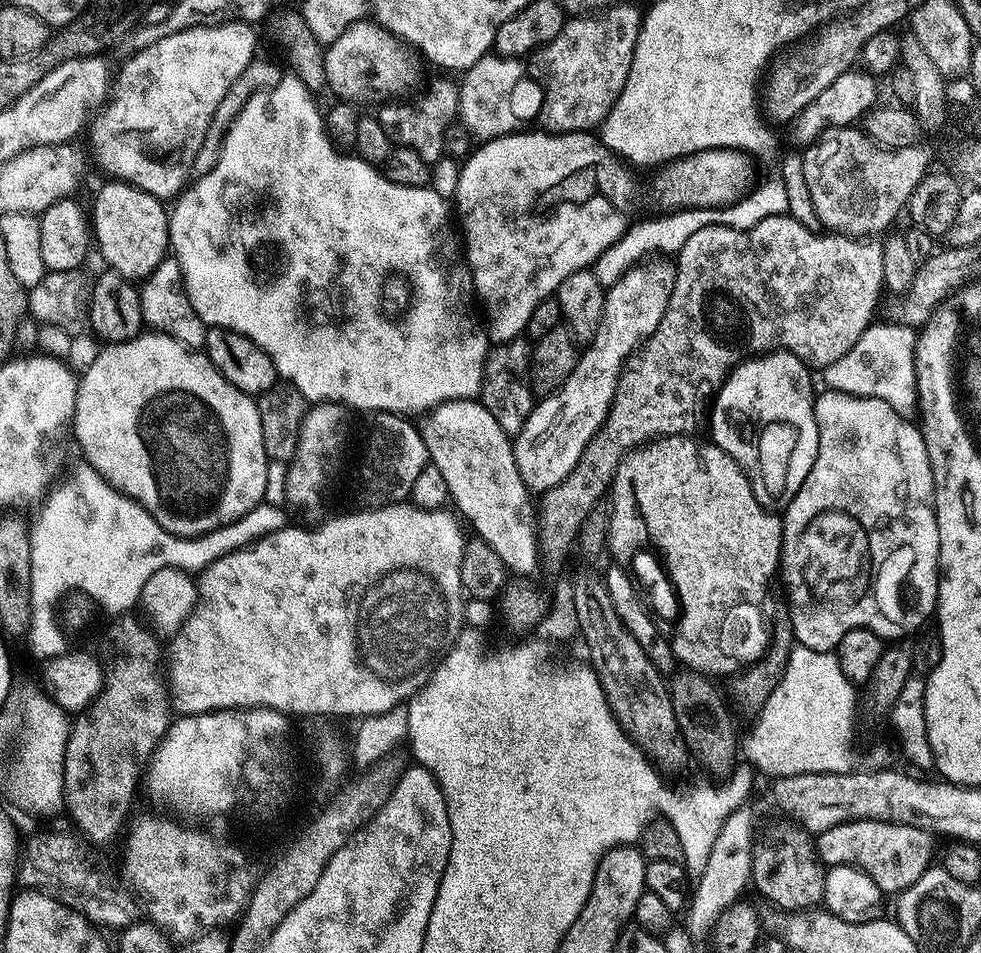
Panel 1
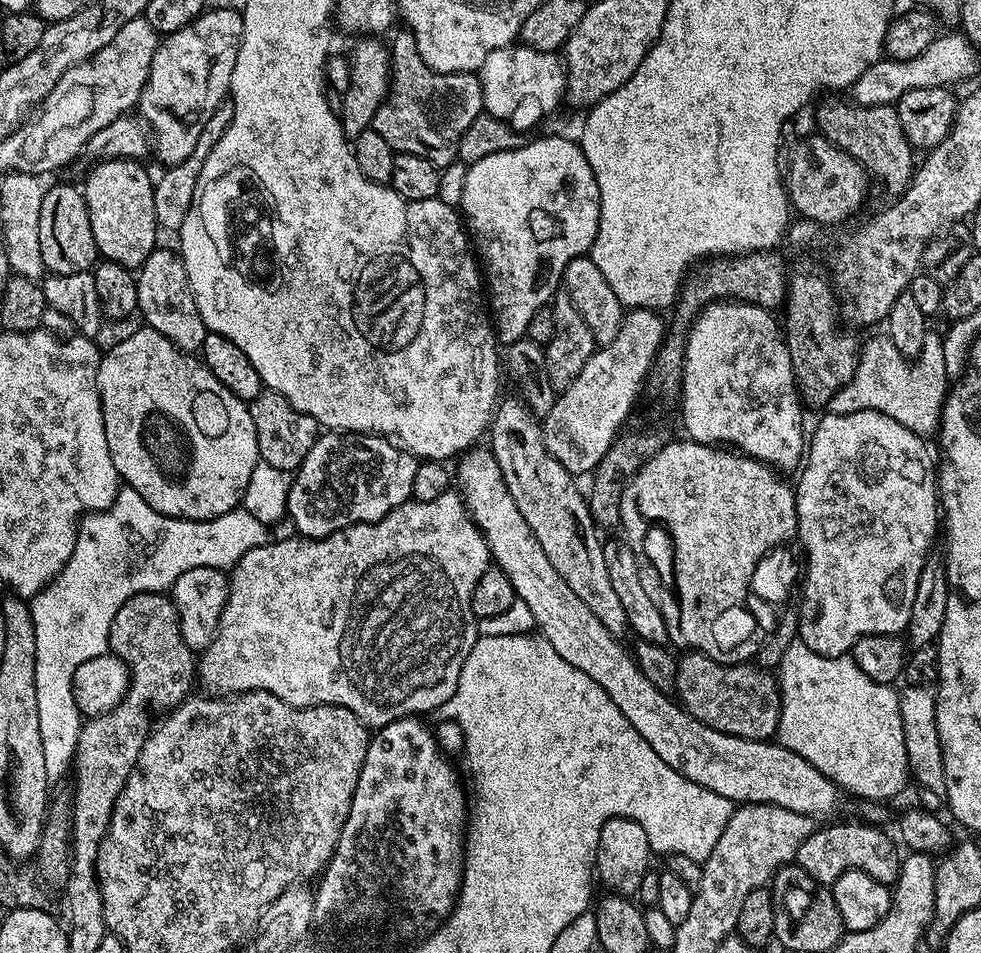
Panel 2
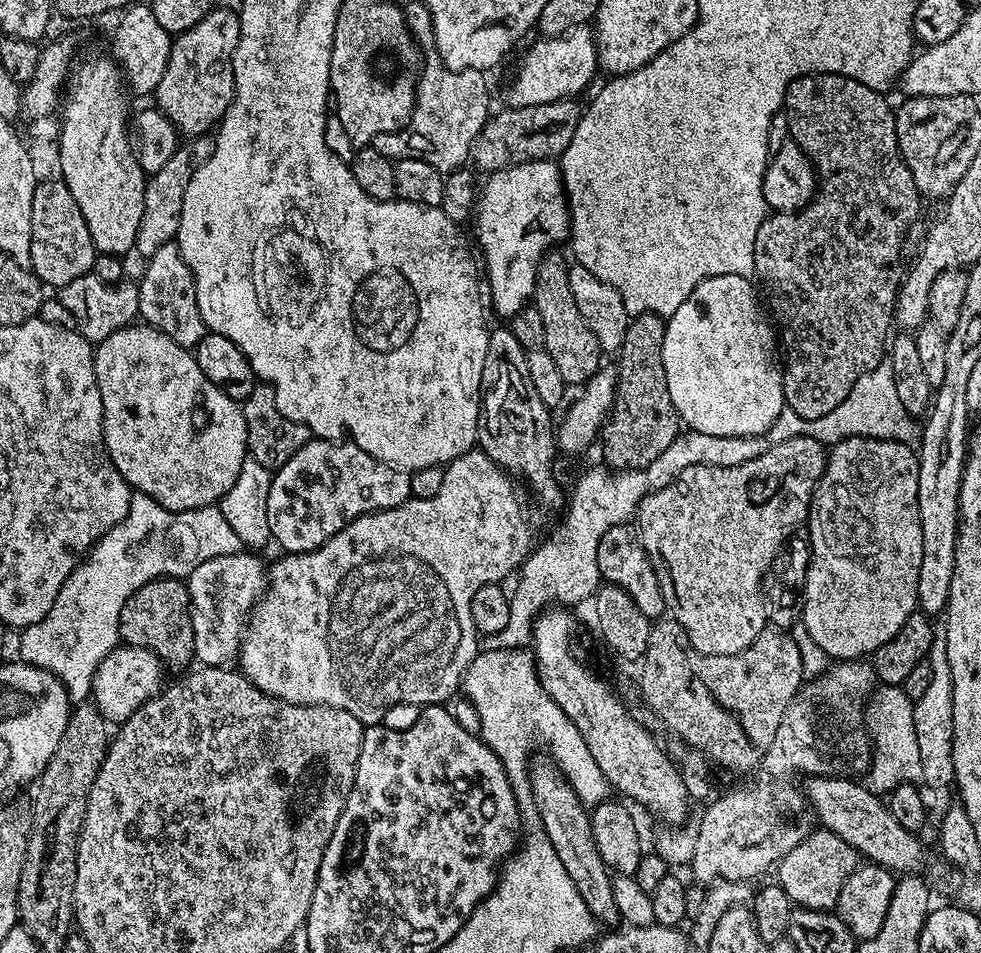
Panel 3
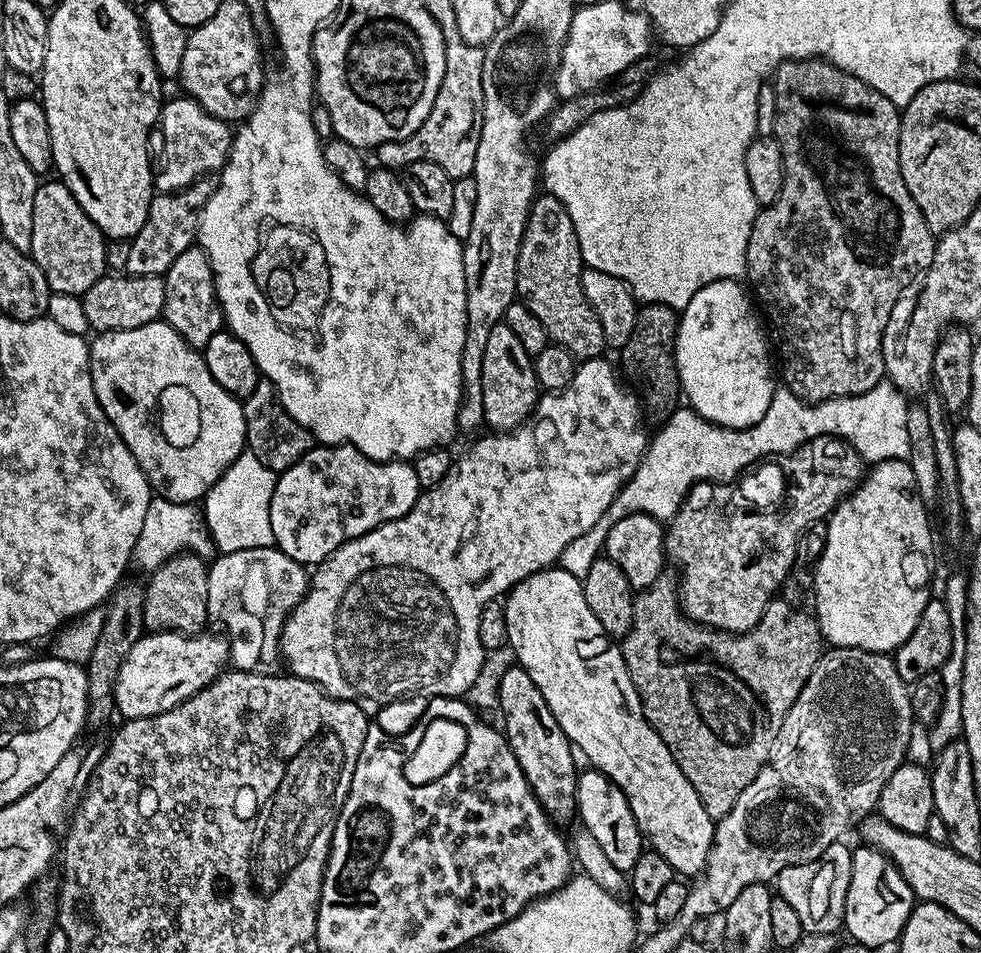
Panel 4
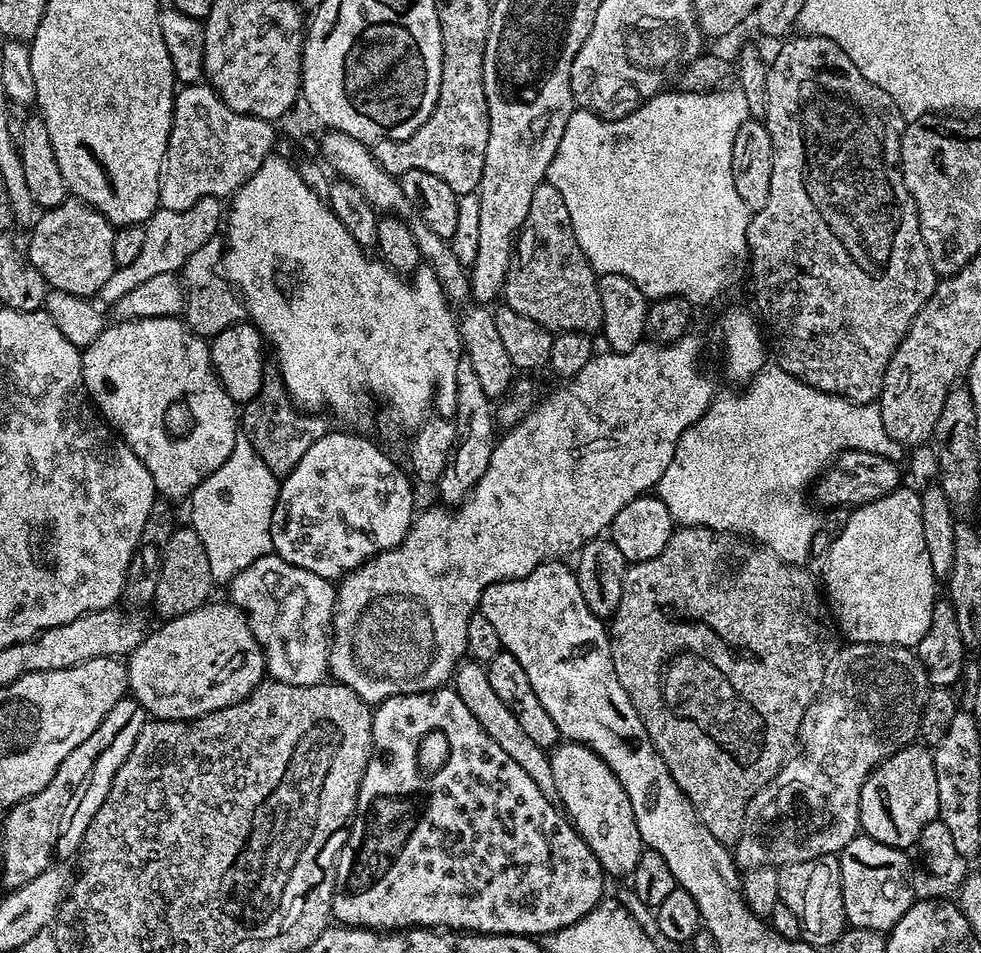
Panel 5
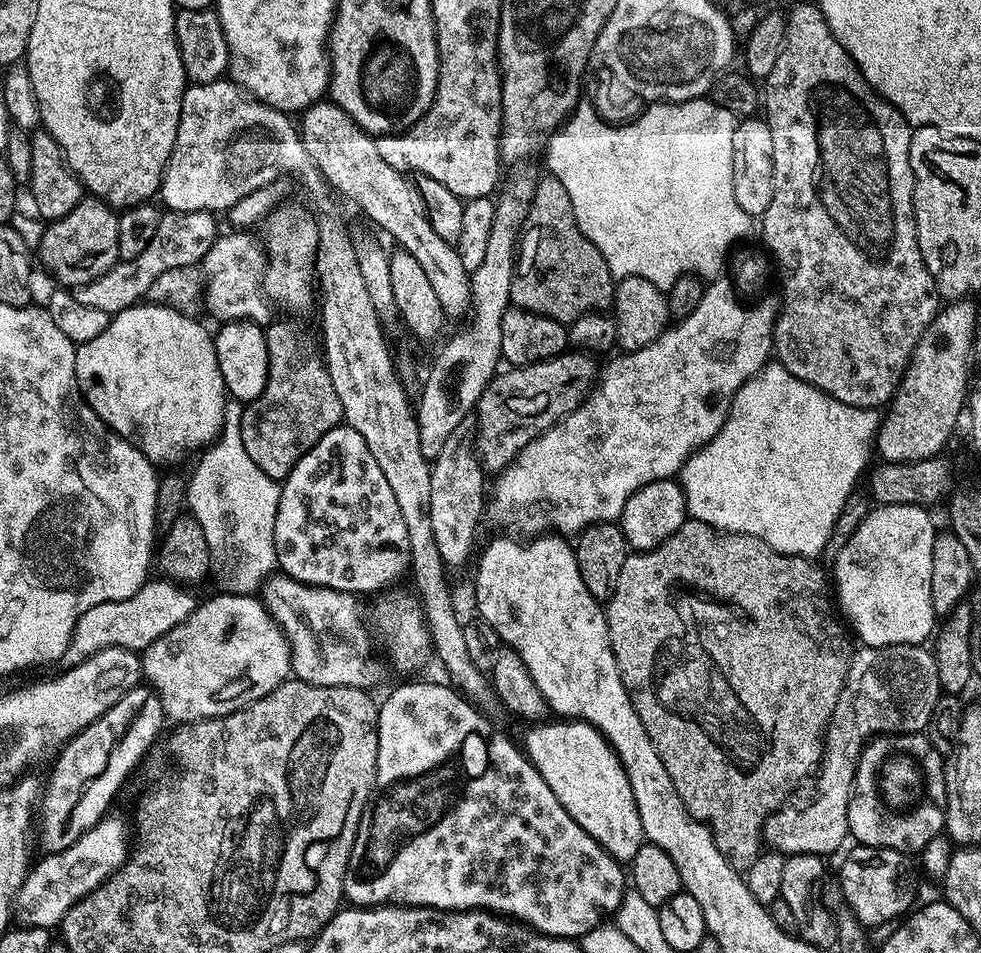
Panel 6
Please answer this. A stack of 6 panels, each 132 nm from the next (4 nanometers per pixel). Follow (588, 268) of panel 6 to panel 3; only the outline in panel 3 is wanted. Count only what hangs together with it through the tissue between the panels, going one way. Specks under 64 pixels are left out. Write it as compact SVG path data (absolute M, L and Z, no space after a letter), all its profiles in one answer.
M549 250L536 271L536 289L532 291L531 303L538 310L538 314L542 314L546 329L543 347L550 354L550 358L554 358L565 385L583 386L595 372L600 371L602 353L598 338L594 338L594 330L590 330L590 326L586 326L586 318L578 314L578 302L574 302L574 294L570 290L569 267L569 261L564 261L560 250Z

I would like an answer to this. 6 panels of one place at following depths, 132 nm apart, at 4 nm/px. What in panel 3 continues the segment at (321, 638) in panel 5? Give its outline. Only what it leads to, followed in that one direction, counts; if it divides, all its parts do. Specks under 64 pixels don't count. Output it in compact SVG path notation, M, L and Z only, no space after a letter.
M241 550L229 556L210 558L210 562L202 562L202 566L186 577L195 659L200 660L201 665L228 666L239 657L240 641L244 639L252 610L270 583L266 564L256 556L247 556L246 552Z

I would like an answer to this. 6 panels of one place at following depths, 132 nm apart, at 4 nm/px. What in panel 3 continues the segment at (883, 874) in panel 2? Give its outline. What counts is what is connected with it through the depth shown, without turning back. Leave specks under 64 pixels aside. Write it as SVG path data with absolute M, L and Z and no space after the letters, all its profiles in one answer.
M814 830L805 838L805 840L798 842L798 846L794 846L794 850L790 850L790 854L786 854L780 859L778 865L778 871L780 871L778 883L784 887L786 894L792 900L793 905L802 908L828 910L838 902L846 878L850 878L850 874L857 866L857 852L854 851L841 836L827 830Z

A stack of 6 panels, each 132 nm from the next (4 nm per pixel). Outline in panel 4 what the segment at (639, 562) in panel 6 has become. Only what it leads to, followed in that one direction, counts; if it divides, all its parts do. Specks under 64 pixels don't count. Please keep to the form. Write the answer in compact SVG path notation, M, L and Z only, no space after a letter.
M661 578L655 580L649 588L643 589L634 599L634 618L632 619L632 625L630 630L622 638L622 651L624 653L624 661L628 667L628 673L630 678L634 682L634 686L638 690L640 695L640 705L644 708L644 717L648 719L648 724L654 729L655 732L660 735L662 742L666 742L666 746L670 750L670 754L674 758L674 762L678 762L678 766L682 770L682 774L686 774L686 778L690 778L690 786L694 786L694 790L698 790L698 798L702 798L702 806L706 806L706 814L710 814L710 818L715 822L720 820L726 814L730 814L730 810L734 810L734 802L738 802L738 794L742 794L742 790L746 790L746 786L750 786L750 782L754 782L754 778L758 774L758 770L762 770L762 766L768 762L770 754L772 753L772 747L775 746L777 740L780 739L780 731L782 730L782 722L786 718L786 714L790 710L790 706L794 706L794 702L798 698L798 694L802 690L802 686L806 686L806 682L810 678L810 674L814 670L814 666L820 661L822 655L822 637L820 634L820 627L816 625L815 615L809 614L808 616L804 612L799 612L792 604L787 604L786 601L780 600L781 598L773 598L766 606L766 610L762 614L760 621L762 622L762 628L760 632L764 632L770 640L772 640L772 646L764 646L764 652L766 648L770 648L768 652L774 652L776 654L776 648L778 648L778 658L774 662L776 666L776 678L772 680L766 680L764 676L760 676L760 680L756 680L754 684L756 686L764 686L764 704L768 702L770 706L762 706L758 702L754 702L750 698L750 694L756 694L754 688L742 678L738 676L726 662L722 662L712 650L706 650L706 648L696 648L694 652L694 634L696 630L692 630L693 622L689 616L684 615L679 603L678 603L678 584L675 579L667 580L667 578Z

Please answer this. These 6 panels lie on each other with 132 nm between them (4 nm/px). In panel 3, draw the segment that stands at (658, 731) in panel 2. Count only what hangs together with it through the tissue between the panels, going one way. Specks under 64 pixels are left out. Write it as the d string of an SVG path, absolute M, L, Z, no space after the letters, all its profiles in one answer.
M814 776L807 781L806 799L814 813L815 819L820 820L825 829L841 838L851 846L865 861L879 864L882 868L887 868L896 874L912 874L924 864L924 848L920 845L920 836L915 832L906 830L906 826L899 824L894 819L894 814L890 814L887 803L872 788L860 785L852 778L843 776Z

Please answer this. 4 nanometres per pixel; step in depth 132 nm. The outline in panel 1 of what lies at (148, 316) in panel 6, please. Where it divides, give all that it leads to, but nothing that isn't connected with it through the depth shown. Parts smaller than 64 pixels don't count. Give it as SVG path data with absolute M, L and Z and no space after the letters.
M155 330L145 331L133 340L121 344L110 344L101 347L101 352L93 358L79 377L80 389L76 399L76 413L72 418L71 427L76 430L76 440L84 451L87 467L93 468L110 486L114 486L124 496L130 497L147 510L167 532L176 536L201 536L210 530L218 530L254 510L264 499L266 486L266 470L269 458L262 446L262 418L258 414L258 406L253 397L246 395L238 386L234 386L210 362L210 358L200 350L187 348L174 338Z

